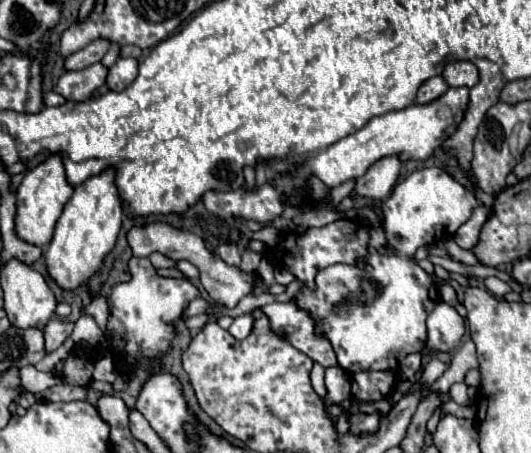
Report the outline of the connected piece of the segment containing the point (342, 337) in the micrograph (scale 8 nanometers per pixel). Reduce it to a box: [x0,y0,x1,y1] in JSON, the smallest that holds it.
[294,167,478,373]

